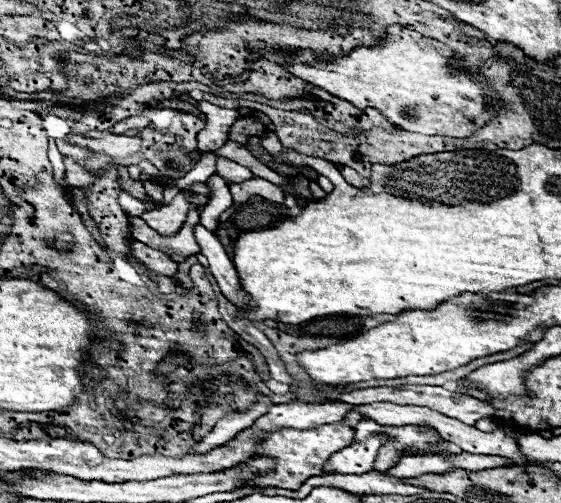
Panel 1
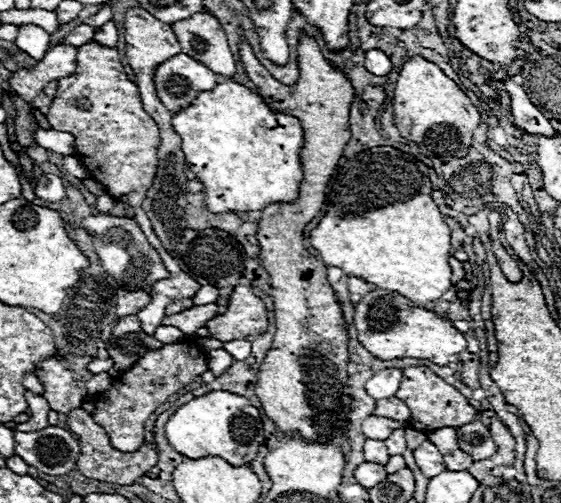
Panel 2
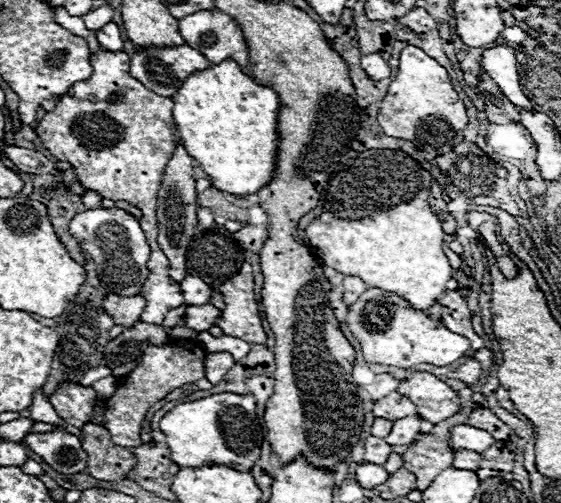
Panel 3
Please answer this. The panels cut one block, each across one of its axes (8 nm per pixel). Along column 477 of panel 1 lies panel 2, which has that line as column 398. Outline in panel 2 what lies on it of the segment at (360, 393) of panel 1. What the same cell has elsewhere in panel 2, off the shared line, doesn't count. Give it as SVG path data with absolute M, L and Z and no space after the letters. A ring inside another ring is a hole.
M396 396L394 398L384 398L384 402L376 402L374 408L376 416L384 416L384 418L394 418L396 422L408 422L410 418L410 410L404 402L400 402Z

